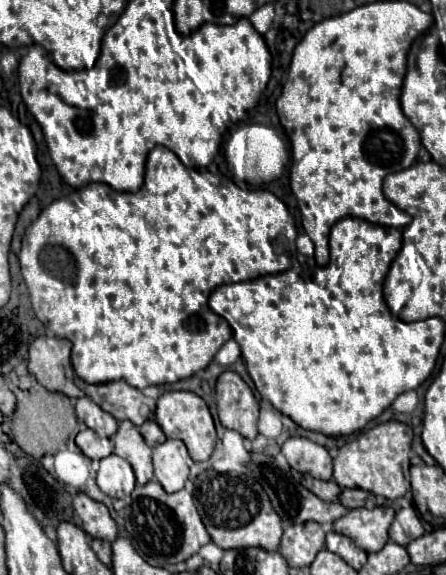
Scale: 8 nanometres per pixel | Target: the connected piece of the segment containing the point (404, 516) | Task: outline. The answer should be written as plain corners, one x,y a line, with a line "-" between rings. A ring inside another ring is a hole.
412,507
400,509
390,525
388,535
390,535
390,541
394,541
398,545
408,545
410,541
424,535
424,527
422,527
422,521
420,521
416,509
412,509

